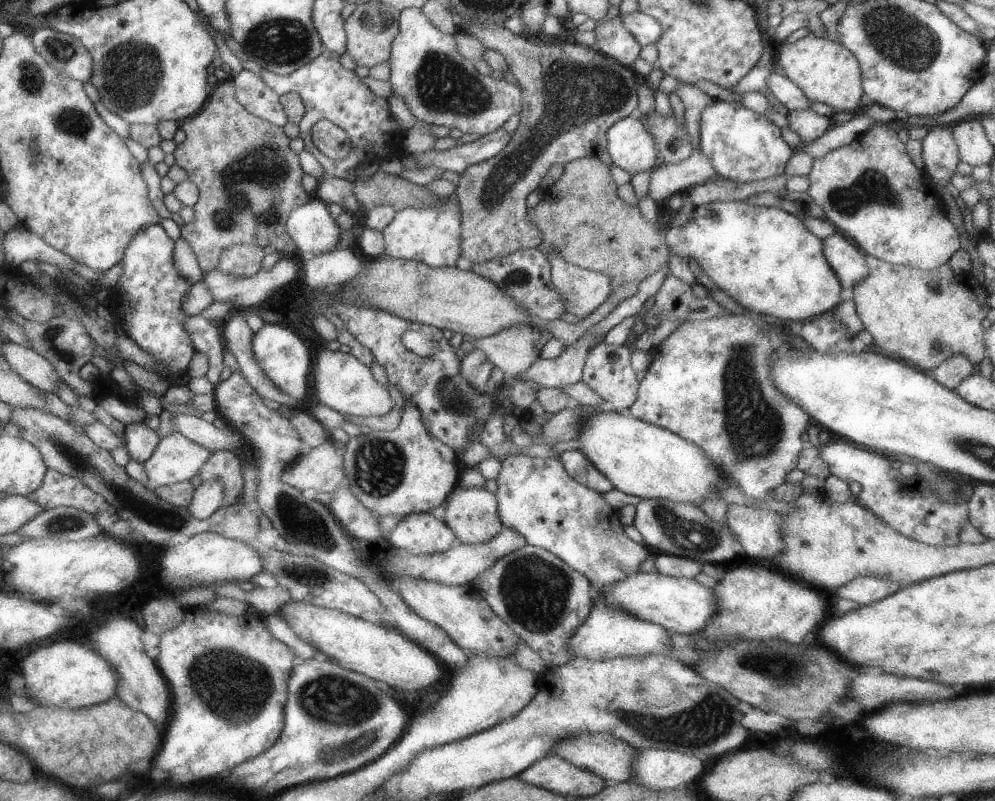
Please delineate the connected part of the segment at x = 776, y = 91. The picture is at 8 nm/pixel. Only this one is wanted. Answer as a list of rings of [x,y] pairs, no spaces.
[[[774,71],[767,76],[767,92],[773,94],[788,111],[807,110],[812,102],[785,75],[776,74]]]

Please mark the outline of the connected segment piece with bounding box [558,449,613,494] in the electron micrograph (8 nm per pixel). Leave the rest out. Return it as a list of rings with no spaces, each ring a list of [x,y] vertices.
[[[576,449],[564,451],[559,454],[558,459],[562,462],[565,472],[567,472],[575,482],[599,494],[609,492],[609,490],[613,488],[609,479],[605,478],[580,452],[581,450]]]

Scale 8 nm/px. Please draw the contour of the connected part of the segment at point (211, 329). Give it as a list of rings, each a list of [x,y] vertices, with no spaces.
[[[191,315],[183,320],[183,330],[191,339],[193,352],[206,356],[208,367],[205,378],[214,387],[219,382],[219,373],[224,367],[221,355],[225,352],[217,328],[210,320],[200,315]]]

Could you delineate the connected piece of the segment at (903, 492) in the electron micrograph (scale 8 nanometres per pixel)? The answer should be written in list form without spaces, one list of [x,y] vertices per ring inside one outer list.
[[[843,439],[823,444],[819,456],[829,466],[829,472],[833,476],[846,483],[858,482],[861,489],[856,495],[857,502],[877,514],[893,530],[905,534],[907,538],[938,547],[954,547],[960,543],[958,534],[961,526],[968,521],[967,502],[973,494],[972,486],[957,485],[957,492],[961,496],[953,502],[943,502],[931,492],[931,488],[925,480],[919,478],[919,474],[905,477],[898,469],[891,468],[890,456],[886,453],[859,448]]]

